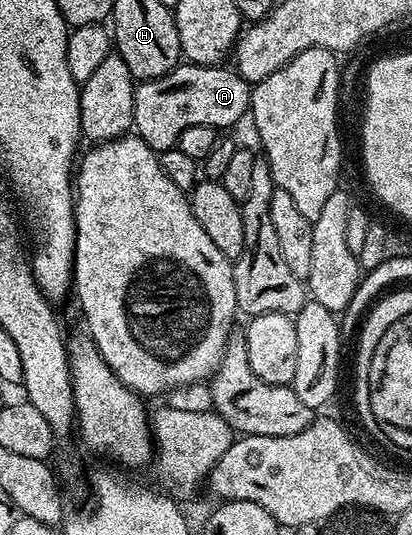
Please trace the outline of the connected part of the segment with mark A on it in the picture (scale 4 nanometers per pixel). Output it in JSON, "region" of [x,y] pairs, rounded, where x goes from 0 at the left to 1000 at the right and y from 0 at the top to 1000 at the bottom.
{"region":[[[442,114],[383,148],[354,148],[323,164],[328,204],[323,245],[376,284],[410,282],[430,273],[444,241],[464,234],[502,234],[519,241],[566,237],[604,215],[609,157],[563,123],[483,121]]]}

